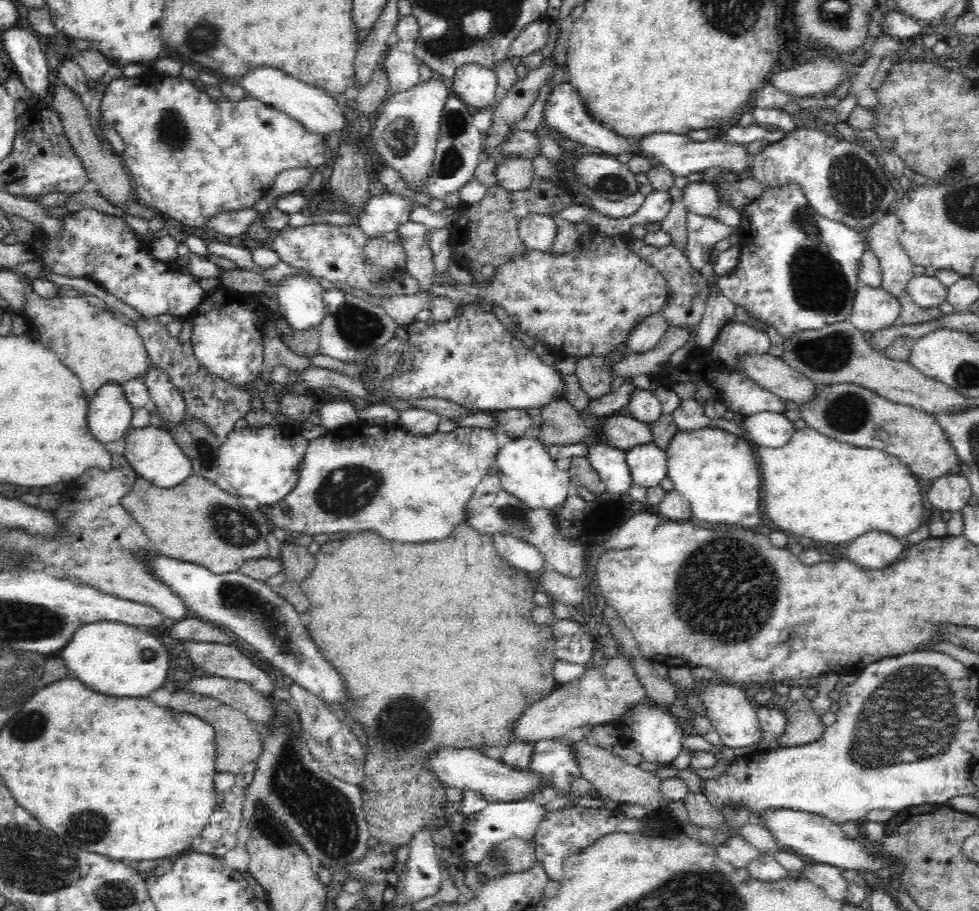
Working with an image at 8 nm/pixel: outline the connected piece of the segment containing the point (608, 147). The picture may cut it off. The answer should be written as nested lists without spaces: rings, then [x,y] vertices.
[[[562,82],[551,88],[549,95],[546,98],[542,111],[542,119],[546,121],[546,125],[557,136],[567,138],[572,142],[576,142],[580,146],[596,149],[600,151],[600,155],[616,156],[625,152],[633,152],[633,143],[630,139],[619,136],[616,132],[604,126],[598,120],[587,112],[585,104],[579,92],[575,90],[570,83]]]

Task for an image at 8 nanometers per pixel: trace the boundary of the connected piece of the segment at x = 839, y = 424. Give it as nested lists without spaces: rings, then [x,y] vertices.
[[[842,383],[820,387],[818,394],[797,405],[799,418],[810,428],[858,448],[877,448],[897,456],[920,481],[928,485],[953,473],[960,463],[954,447],[944,439],[946,435],[942,427],[934,423],[932,415],[886,400],[862,386]]]

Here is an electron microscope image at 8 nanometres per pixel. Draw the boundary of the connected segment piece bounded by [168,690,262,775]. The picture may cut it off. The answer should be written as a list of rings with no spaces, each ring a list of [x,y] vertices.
[[[176,690],[168,701],[168,706],[178,712],[188,712],[200,717],[212,725],[215,730],[215,766],[218,772],[230,772],[237,775],[244,765],[254,764],[262,752],[262,741],[258,736],[256,725],[243,712],[233,709],[229,704],[204,694],[196,694],[186,690]]]

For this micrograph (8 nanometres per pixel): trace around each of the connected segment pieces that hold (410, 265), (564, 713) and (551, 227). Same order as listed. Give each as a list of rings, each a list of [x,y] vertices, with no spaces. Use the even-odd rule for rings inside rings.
[[[409,219],[397,232],[400,236],[399,242],[406,251],[408,274],[418,282],[420,290],[428,292],[434,286],[434,265],[432,251],[424,240],[425,224]]]
[[[618,656],[598,670],[586,670],[578,680],[564,683],[562,688],[555,688],[548,696],[531,704],[514,722],[512,740],[533,745],[536,741],[554,740],[554,737],[564,736],[572,728],[607,724],[620,719],[630,708],[647,701],[644,687],[634,675],[628,659]]]
[[[534,213],[519,222],[519,235],[528,249],[551,252],[557,235],[554,217]]]

